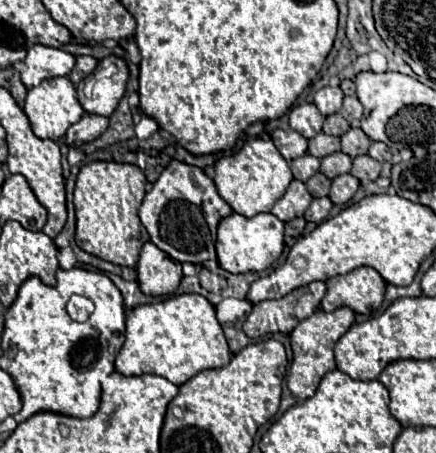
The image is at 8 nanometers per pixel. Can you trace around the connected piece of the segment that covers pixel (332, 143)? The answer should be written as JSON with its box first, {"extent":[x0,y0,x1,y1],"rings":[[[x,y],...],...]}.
{"extent":[308,132,340,158],"rings":[[[320,132],[312,140],[308,140],[308,154],[316,156],[316,158],[330,156],[338,150],[340,150],[340,138],[336,138],[336,136],[328,136],[328,134]]]}

